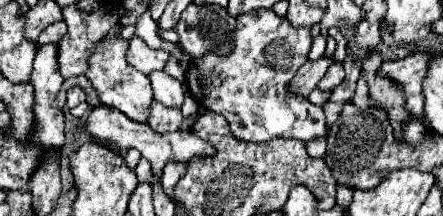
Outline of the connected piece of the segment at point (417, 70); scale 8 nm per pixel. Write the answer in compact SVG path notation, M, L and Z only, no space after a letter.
M411 56L401 60L385 60L379 68L379 76L387 76L405 92L405 108L413 116L423 114L425 98L419 98L421 94L421 82L423 72L427 72L427 56Z

